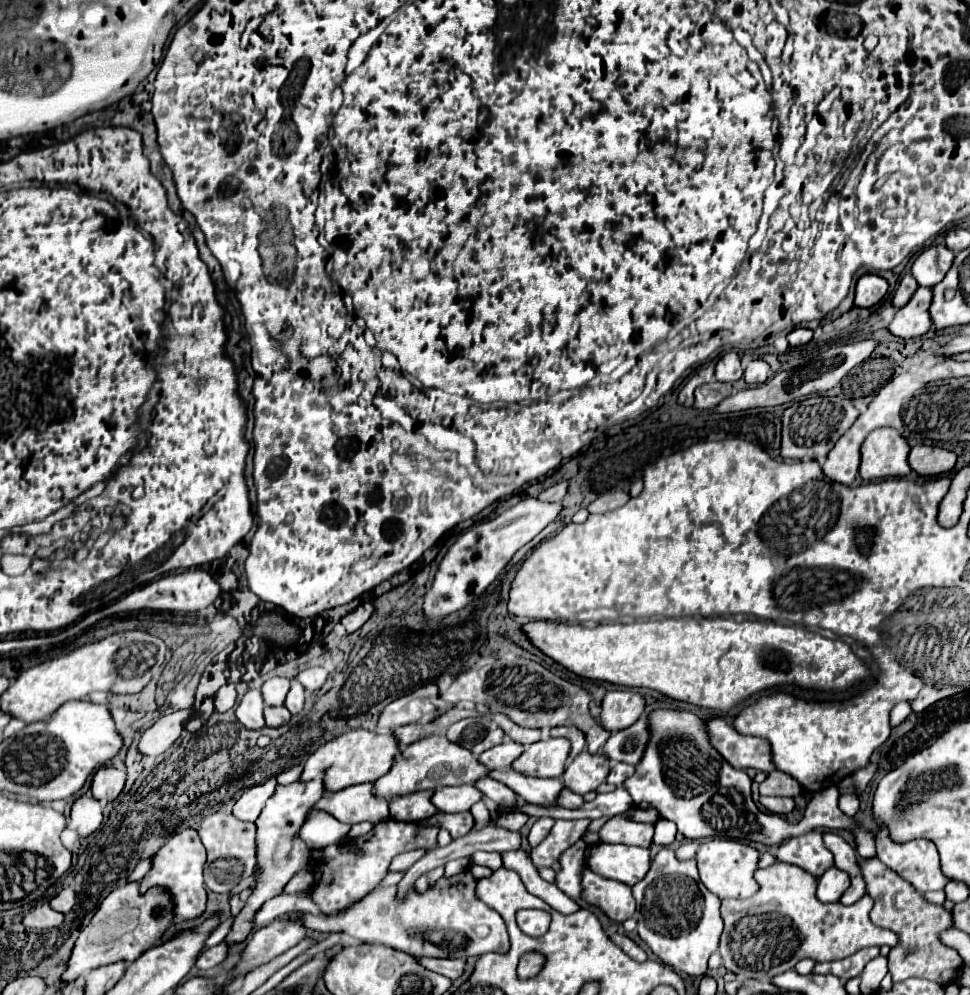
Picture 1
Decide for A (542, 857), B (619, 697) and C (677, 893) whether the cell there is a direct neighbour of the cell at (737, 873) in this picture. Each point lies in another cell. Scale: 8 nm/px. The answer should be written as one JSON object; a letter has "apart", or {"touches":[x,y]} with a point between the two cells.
{"A":"apart","B":"apart","C":{"touches":[702,882]}}

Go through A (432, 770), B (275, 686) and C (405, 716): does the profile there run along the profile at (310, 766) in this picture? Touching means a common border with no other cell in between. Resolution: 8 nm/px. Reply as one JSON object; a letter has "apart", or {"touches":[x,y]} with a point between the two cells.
{"A":{"touches":[388,770]},"B":"apart","C":{"touches":[383,731]}}

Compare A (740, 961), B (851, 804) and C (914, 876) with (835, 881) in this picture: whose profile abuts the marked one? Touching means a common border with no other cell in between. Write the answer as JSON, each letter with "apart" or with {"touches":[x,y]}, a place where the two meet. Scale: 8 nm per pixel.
{"A":{"touches":[819,899]},"B":"apart","C":"apart"}

